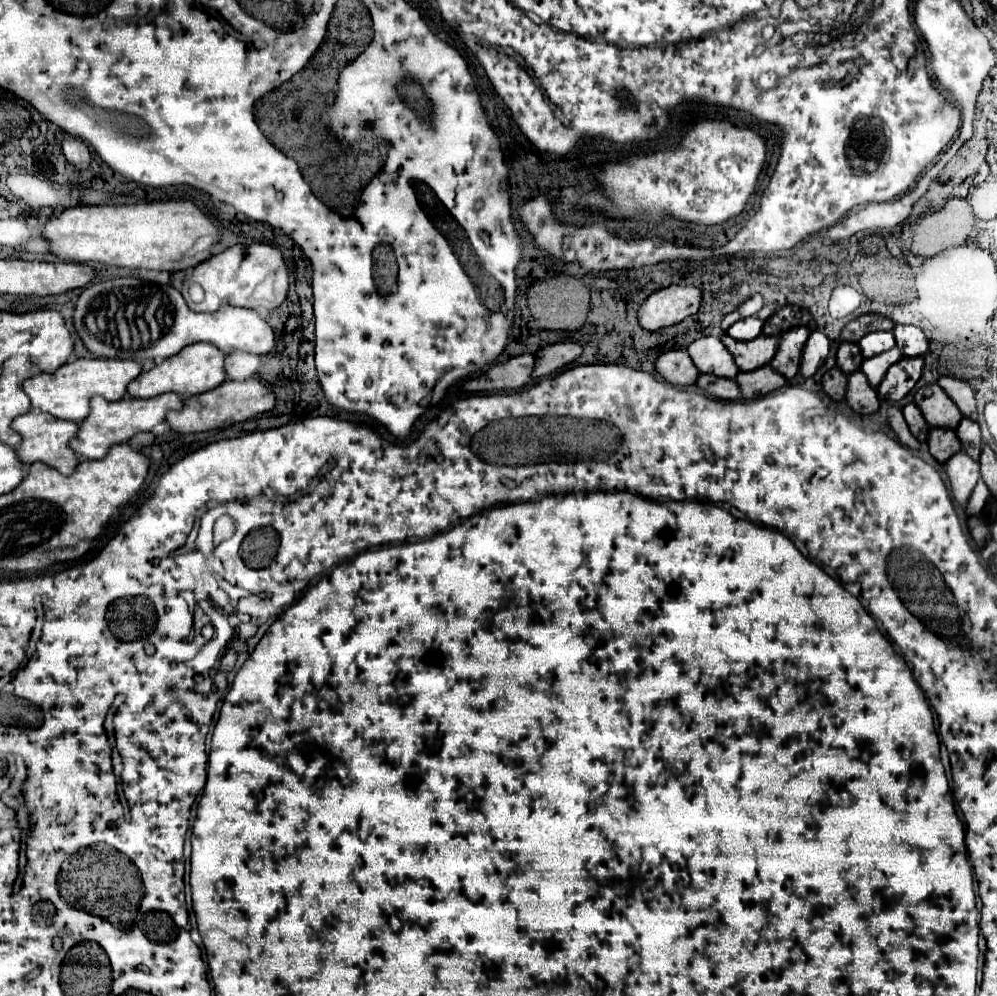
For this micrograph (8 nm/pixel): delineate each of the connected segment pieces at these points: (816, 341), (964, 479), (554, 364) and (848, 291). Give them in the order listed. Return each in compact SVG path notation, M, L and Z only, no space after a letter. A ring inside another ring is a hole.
M814 331L806 345L804 345L804 353L802 353L802 363L800 363L800 373L804 377L812 377L818 369L818 365L826 359L828 355L828 349L830 349L830 341L824 333L820 331Z
M960 451L958 455L954 455L946 461L946 475L950 479L950 489L952 489L954 501L958 505L966 505L974 485L980 479L978 461L968 457L966 451Z
M554 343L550 347L544 347L536 353L536 365L532 371L532 377L546 377L568 365L580 355L580 345L576 343Z
M836 287L830 297L830 315L834 319L848 317L860 305L862 297L854 287Z

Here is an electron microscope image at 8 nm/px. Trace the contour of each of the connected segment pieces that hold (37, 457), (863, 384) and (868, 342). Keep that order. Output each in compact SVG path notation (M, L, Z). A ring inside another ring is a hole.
M28 411L26 415L20 415L12 421L10 425L20 437L22 437L22 443L20 447L16 447L16 453L18 453L18 459L22 463L46 463L50 465L52 469L60 471L62 475L66 473L72 473L74 471L74 465L78 463L74 451L68 447L68 441L74 437L76 433L76 423L70 423L70 421L62 421L62 419L54 419L50 417L48 413L42 413L42 411Z
M856 371L848 377L848 391L846 401L852 407L852 411L860 415L870 415L880 409L880 399L874 387L866 381L866 375L862 371Z
M876 331L876 333L864 335L858 345L860 345L860 351L864 357L874 357L878 353L892 349L896 345L896 341L894 341L890 331Z

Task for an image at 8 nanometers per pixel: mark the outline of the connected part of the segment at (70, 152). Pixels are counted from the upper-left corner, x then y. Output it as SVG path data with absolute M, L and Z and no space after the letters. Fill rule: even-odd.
M74 137L66 139L66 141L62 143L62 151L64 151L66 159L68 159L74 167L78 167L78 169L88 169L90 163L92 163L90 151L88 151L88 147L86 147L80 139L74 139Z

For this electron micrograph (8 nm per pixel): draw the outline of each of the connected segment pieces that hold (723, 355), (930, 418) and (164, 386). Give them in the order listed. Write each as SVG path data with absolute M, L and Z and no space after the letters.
M700 337L688 345L688 355L700 373L736 377L738 367L718 337Z
M938 383L920 387L914 393L914 403L922 411L930 427L956 429L958 421L962 419L960 409L954 405L954 401L944 393L944 389Z
M190 345L186 349L182 349L182 353L176 353L174 357L162 361L160 365L152 367L146 373L140 373L134 381L130 381L130 385L126 387L130 397L140 397L140 399L148 399L148 397L156 397L160 393L176 393L180 397L190 397L190 395L198 395L198 393L206 393L214 387L218 387L222 381L226 381L226 371L224 371L224 353L218 353L218 349L214 349L214 345Z

